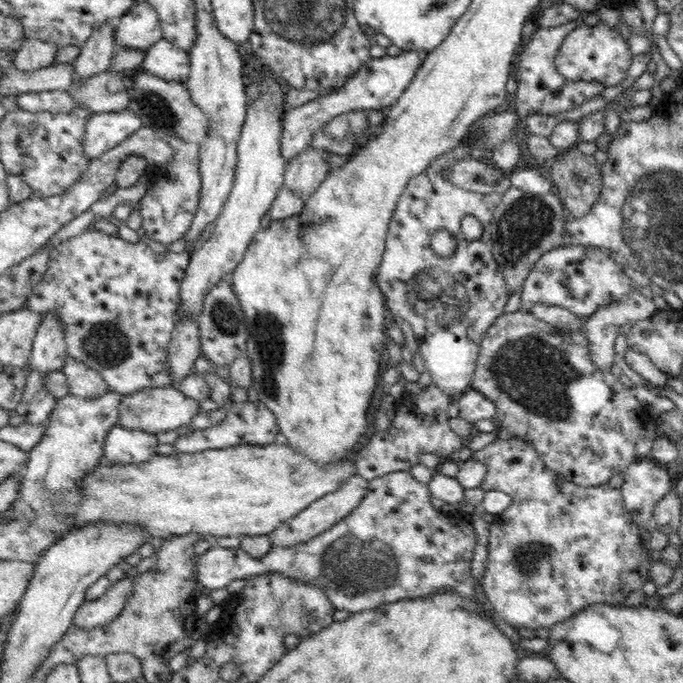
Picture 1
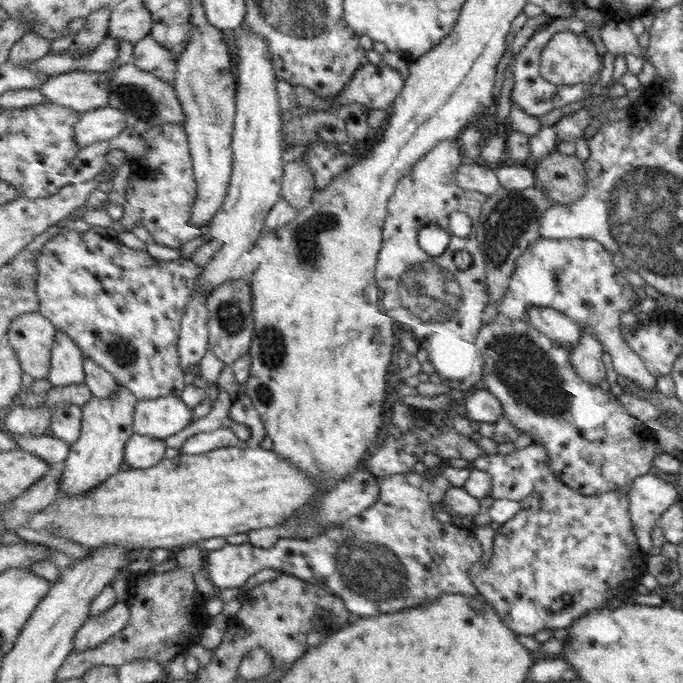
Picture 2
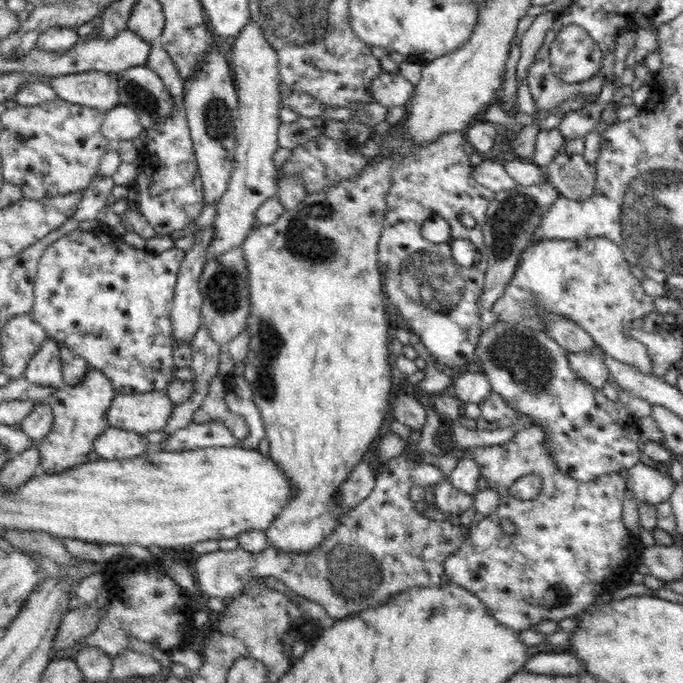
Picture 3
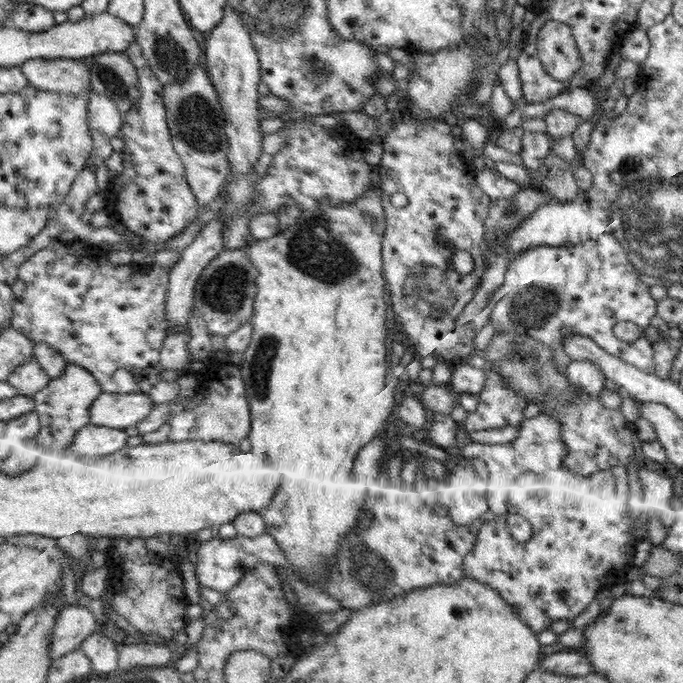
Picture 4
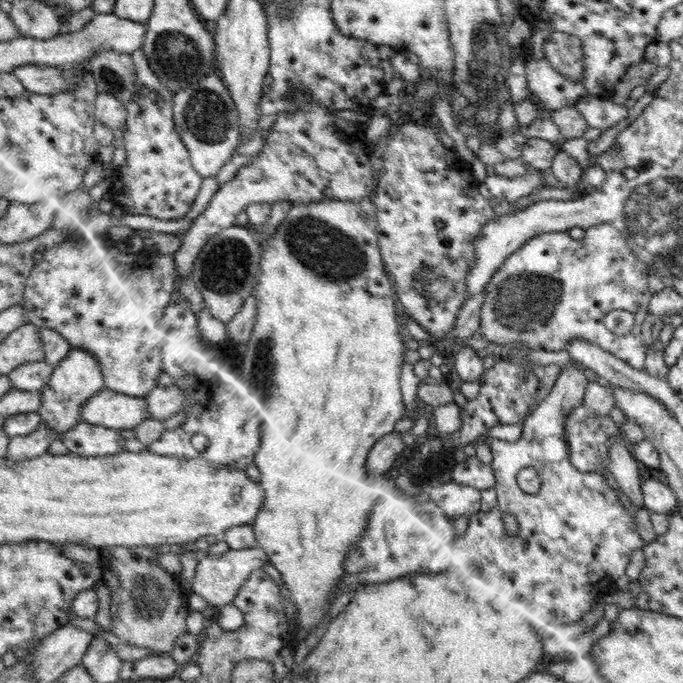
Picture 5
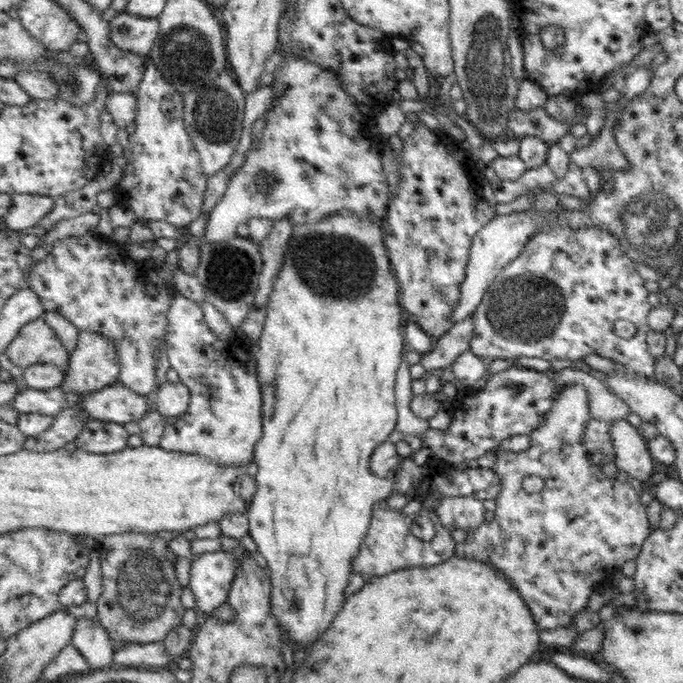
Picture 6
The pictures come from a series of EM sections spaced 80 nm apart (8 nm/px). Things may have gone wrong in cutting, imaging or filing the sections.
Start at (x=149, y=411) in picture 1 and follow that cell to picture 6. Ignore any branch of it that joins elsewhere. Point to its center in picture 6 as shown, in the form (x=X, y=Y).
(x=118, y=406)

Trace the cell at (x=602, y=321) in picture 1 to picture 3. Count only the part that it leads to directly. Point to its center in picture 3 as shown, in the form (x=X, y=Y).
(x=588, y=367)

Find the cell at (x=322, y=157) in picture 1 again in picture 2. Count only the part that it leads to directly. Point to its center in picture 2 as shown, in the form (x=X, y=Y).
(x=299, y=186)

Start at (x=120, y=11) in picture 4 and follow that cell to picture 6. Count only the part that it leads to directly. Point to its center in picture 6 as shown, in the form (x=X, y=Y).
(x=149, y=0)

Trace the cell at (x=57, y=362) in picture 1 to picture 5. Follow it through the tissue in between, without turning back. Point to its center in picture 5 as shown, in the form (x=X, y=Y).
(x=35, y=376)

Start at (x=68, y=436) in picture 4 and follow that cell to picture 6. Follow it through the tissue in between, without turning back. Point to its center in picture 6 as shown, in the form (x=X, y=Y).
(x=95, y=364)

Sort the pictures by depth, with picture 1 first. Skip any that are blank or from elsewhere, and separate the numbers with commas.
1, 2, 3, 4, 5, 6

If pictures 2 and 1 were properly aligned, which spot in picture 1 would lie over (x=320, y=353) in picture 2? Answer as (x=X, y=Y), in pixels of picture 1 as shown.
(x=318, y=349)

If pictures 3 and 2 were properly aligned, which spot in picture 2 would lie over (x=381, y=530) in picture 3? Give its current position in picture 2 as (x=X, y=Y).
(x=396, y=533)

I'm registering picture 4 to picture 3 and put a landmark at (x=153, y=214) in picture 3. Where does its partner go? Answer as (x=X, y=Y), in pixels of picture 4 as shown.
(x=140, y=226)

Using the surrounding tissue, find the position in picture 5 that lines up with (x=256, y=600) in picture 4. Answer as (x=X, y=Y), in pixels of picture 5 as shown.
(x=259, y=606)

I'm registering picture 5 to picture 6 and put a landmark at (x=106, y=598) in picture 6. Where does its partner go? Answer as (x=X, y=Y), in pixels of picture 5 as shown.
(x=113, y=610)

